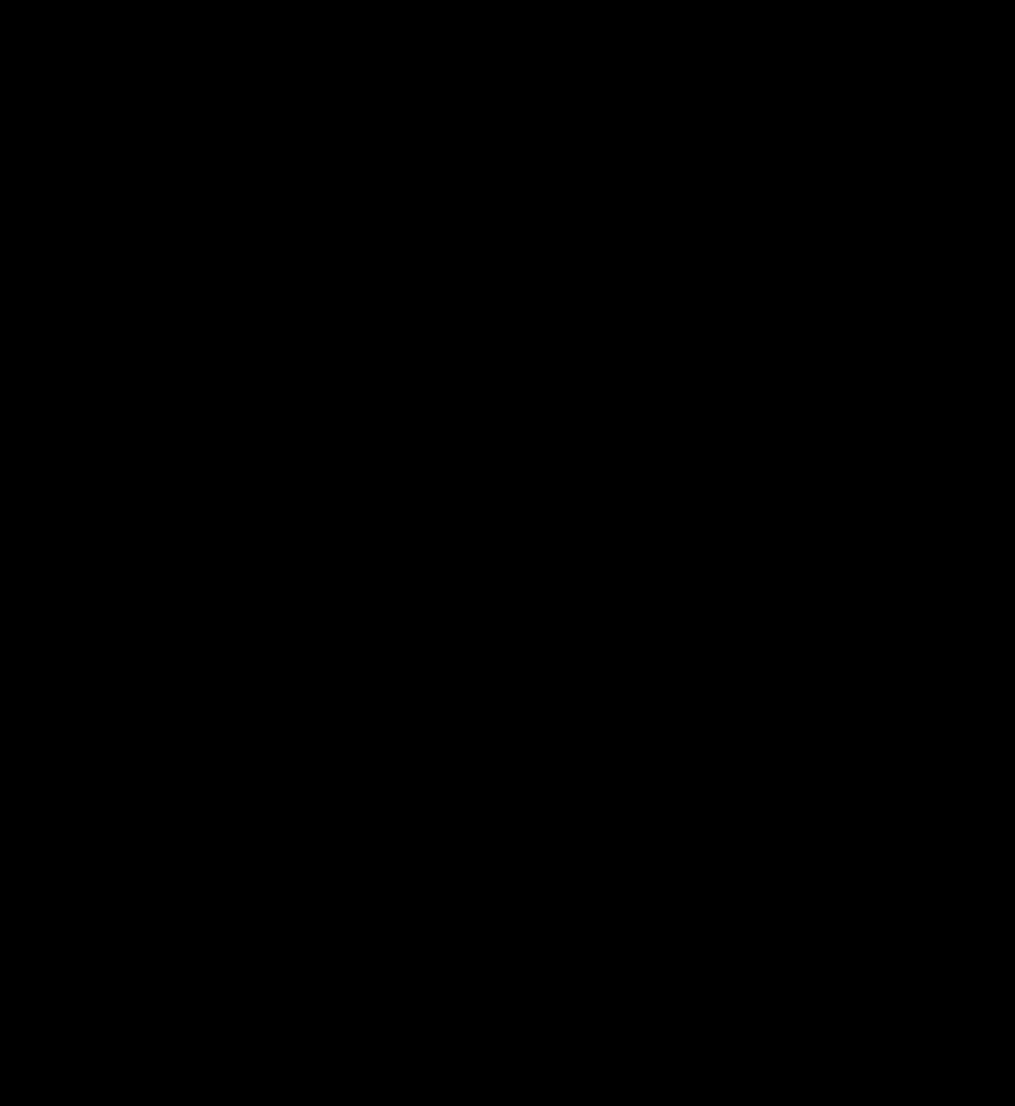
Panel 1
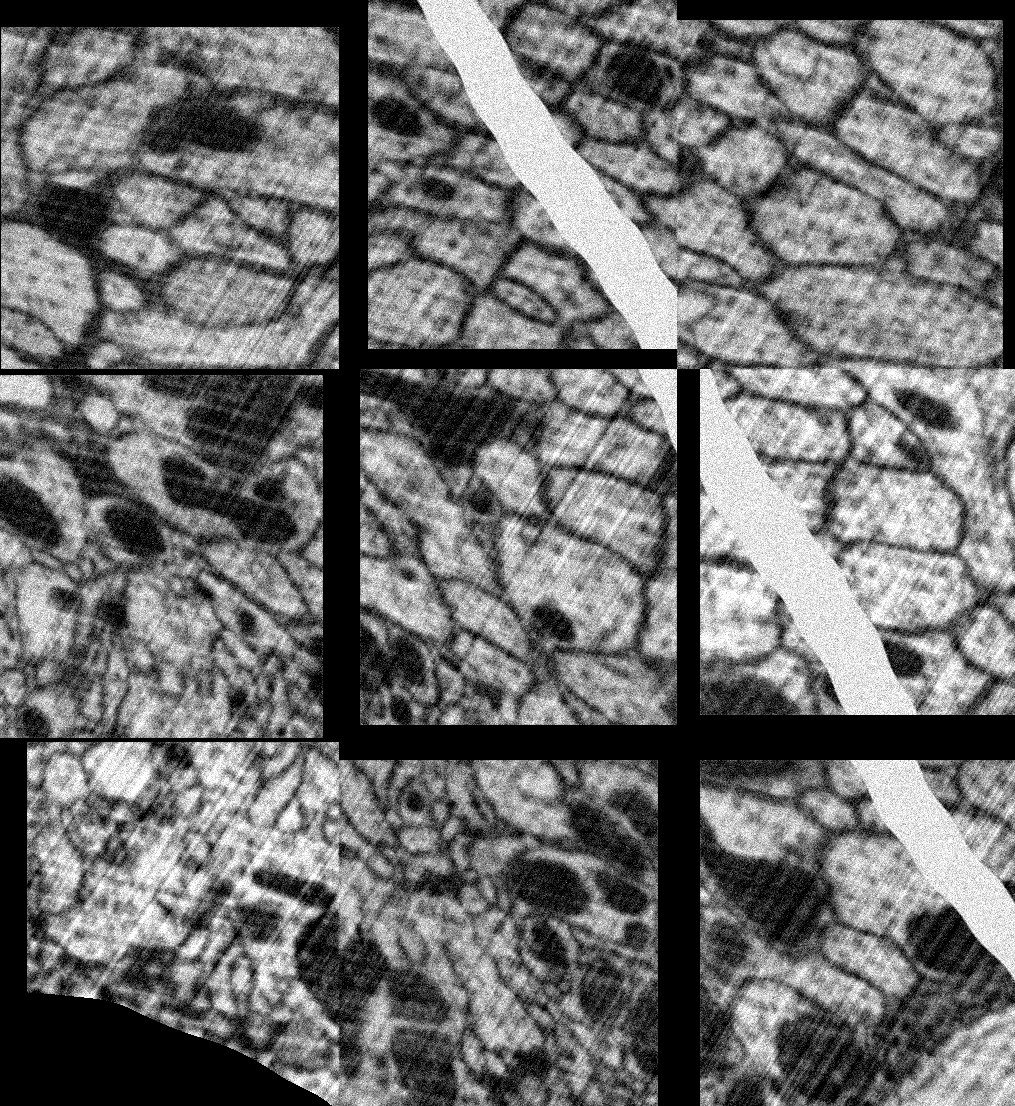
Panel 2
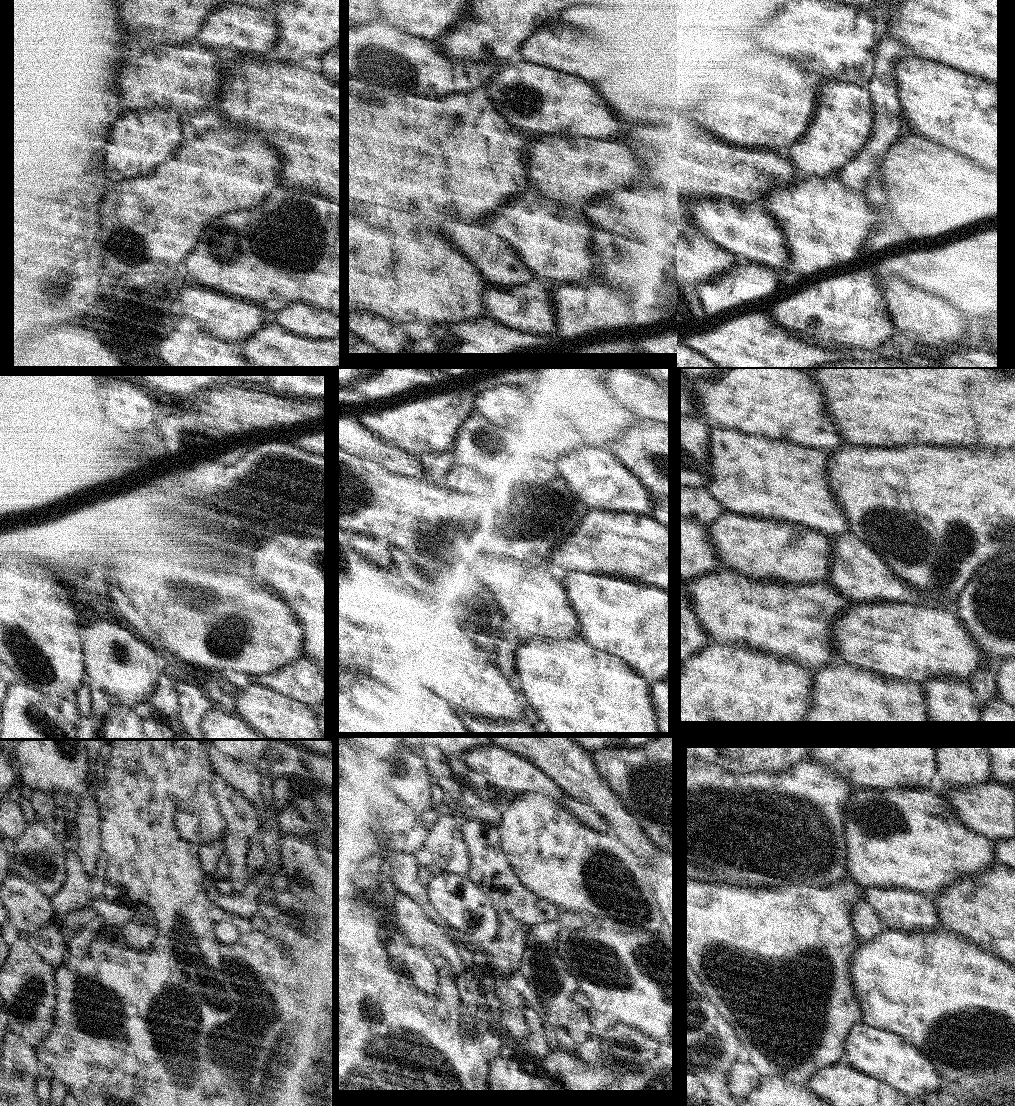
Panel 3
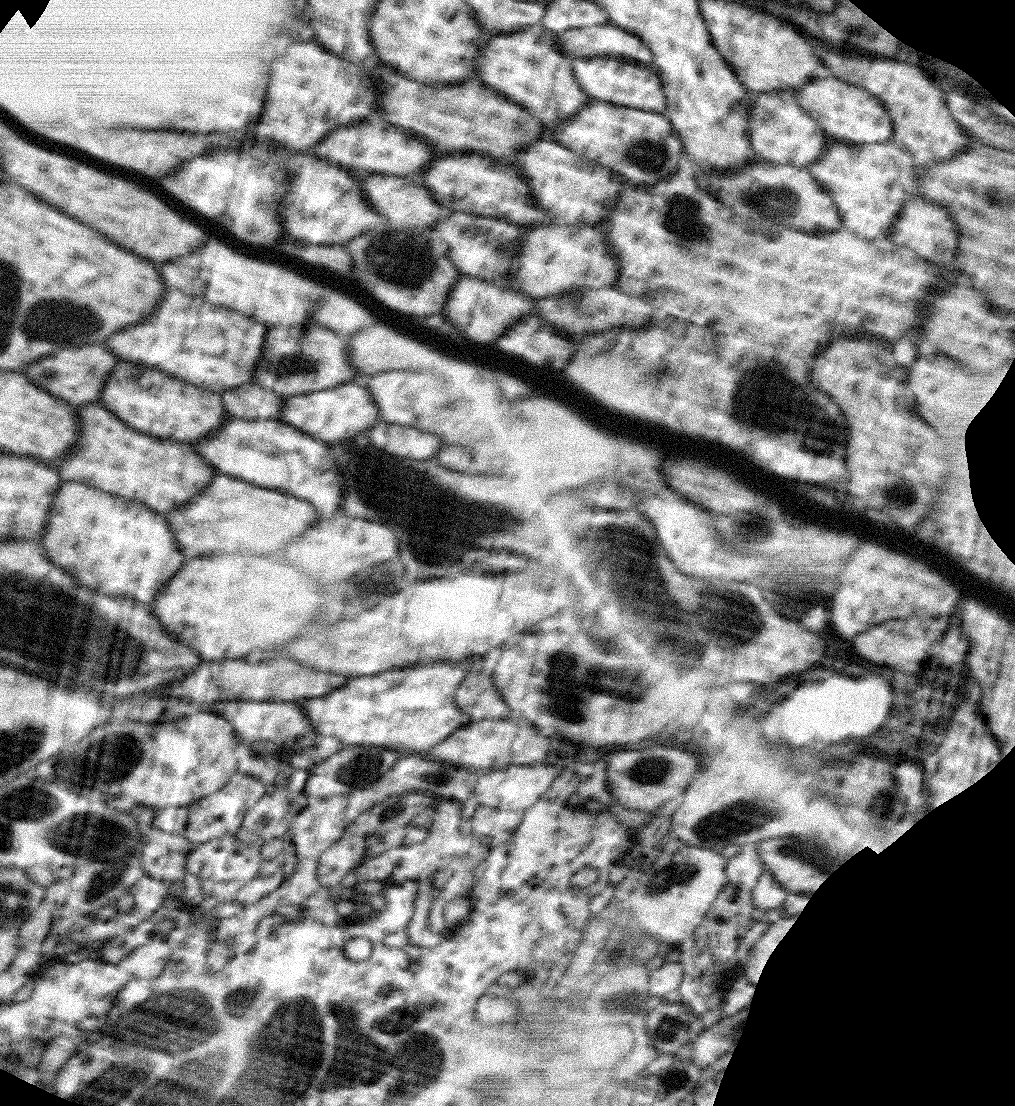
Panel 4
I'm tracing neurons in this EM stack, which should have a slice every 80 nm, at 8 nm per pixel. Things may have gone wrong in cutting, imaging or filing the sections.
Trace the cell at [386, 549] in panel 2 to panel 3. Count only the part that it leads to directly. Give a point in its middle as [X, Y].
[393, 633]

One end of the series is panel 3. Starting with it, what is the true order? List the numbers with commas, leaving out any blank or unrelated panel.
3, 4, 2

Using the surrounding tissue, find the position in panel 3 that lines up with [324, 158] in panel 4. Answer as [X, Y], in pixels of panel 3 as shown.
[765, 262]

